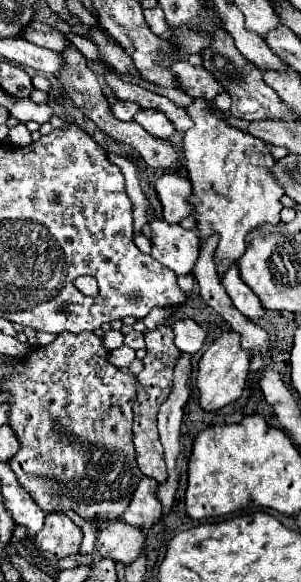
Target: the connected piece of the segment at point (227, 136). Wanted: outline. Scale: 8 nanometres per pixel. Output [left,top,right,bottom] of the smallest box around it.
[183,97,285,275]

